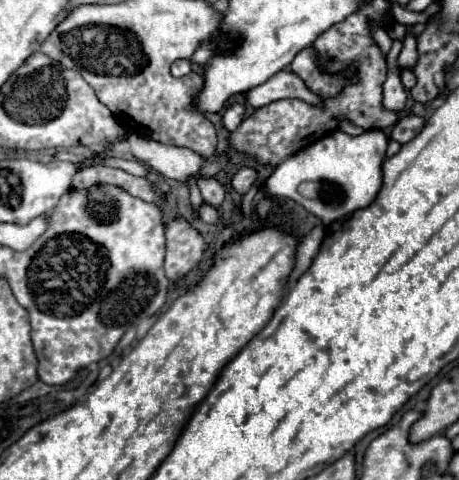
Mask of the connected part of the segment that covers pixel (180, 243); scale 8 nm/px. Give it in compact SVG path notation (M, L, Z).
M175 217L165 225L167 237L167 261L165 275L169 281L177 281L187 275L203 257L203 235L193 229L183 217Z

